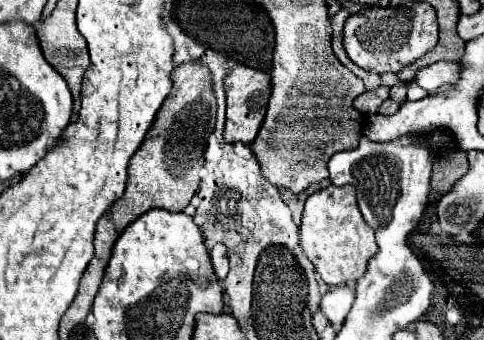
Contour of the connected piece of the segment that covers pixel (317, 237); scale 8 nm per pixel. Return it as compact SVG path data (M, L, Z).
M327 186L307 198L301 216L301 248L313 262L315 272L329 286L353 284L363 276L367 260L377 252L377 244L373 228L363 220L357 208L353 186Z

